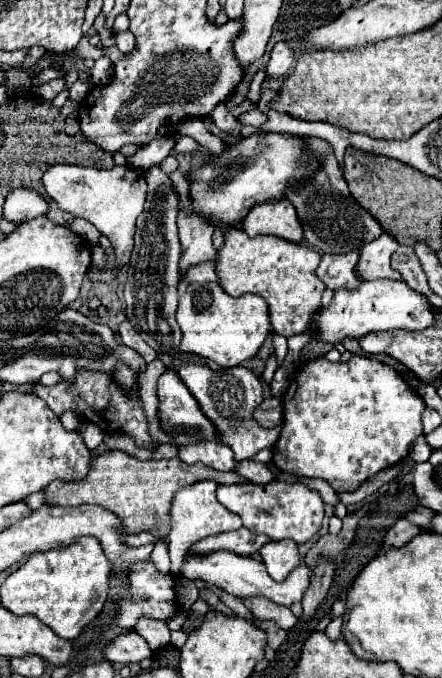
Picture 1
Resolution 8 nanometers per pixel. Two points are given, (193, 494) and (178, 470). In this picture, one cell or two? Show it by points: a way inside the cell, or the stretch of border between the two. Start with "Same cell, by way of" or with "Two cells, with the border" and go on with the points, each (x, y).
Two cells, with the border (168, 536), (170, 507), (173, 496), (179, 490), (205, 480), (215, 481), (219, 486)

